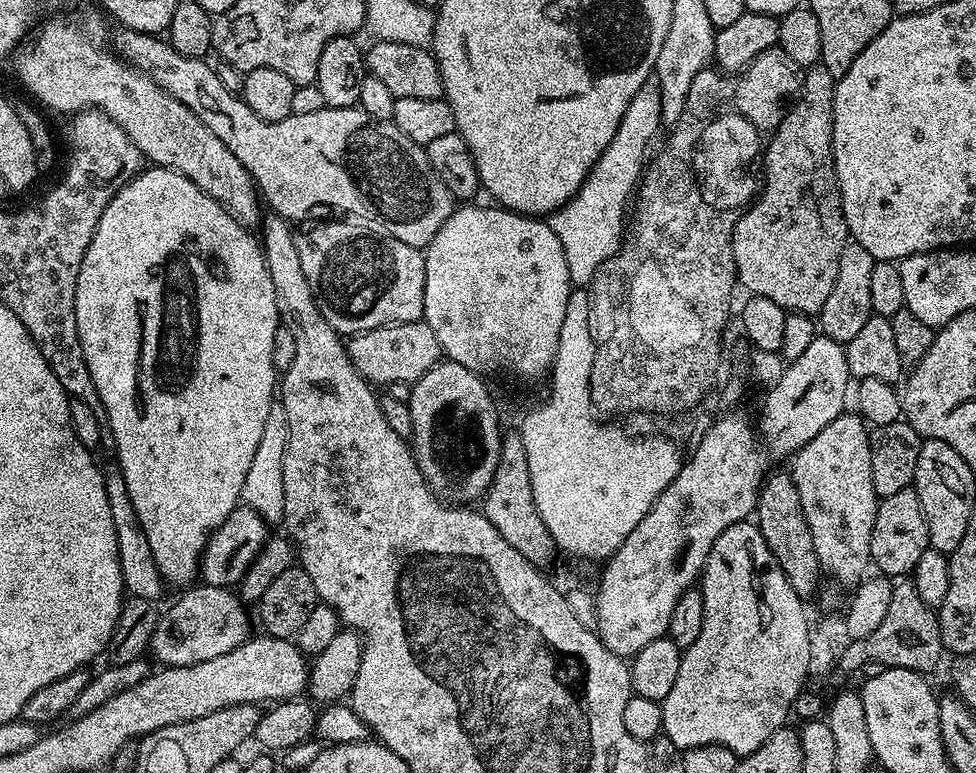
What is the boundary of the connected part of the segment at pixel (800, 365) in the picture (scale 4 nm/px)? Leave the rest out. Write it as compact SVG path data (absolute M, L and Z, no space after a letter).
M823 334L817 335L814 342L802 354L802 358L791 361L783 369L781 378L777 384L771 385L764 396L764 405L760 408L760 428L764 431L764 444L776 456L791 457L799 448L806 446L818 430L826 430L834 418L838 418L845 411L844 399L848 396L848 354L845 345Z

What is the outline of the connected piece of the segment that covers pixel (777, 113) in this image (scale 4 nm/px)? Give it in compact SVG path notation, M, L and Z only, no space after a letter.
M777 46L758 54L758 58L754 58L752 63L739 73L737 80L740 81L732 92L732 100L736 103L733 104L735 111L748 119L761 133L771 134L782 122L789 101L799 97L804 72L800 65L794 62L794 58L790 58Z

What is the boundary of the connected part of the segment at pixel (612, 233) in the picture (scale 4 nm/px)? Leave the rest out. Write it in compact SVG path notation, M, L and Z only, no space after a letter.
M653 74L646 78L646 82L642 82L642 86L638 86L634 98L630 98L630 106L626 108L626 114L622 116L622 122L618 124L610 146L588 171L584 185L576 191L571 200L567 200L557 212L547 217L546 223L552 227L554 234L558 234L558 242L562 242L573 285L591 285L596 271L614 253L620 251L626 235L626 213L650 156L648 147L651 146L652 139L659 134L663 124L662 86L658 86L658 78Z

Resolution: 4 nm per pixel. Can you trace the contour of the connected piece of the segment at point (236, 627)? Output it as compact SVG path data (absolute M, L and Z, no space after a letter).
M200 582L185 592L188 593L169 612L161 615L152 635L150 652L157 661L161 660L161 665L177 668L210 662L210 658L230 654L230 650L248 641L248 612L244 609L247 607L232 588L219 588Z

